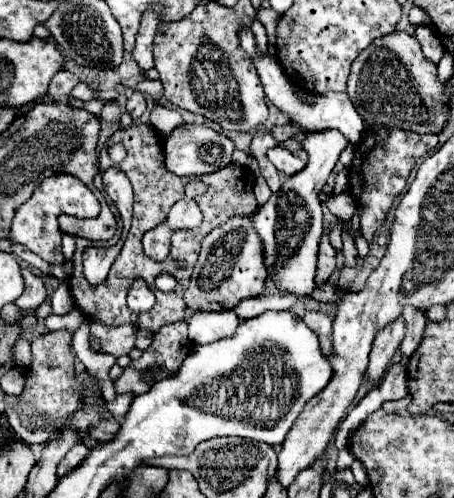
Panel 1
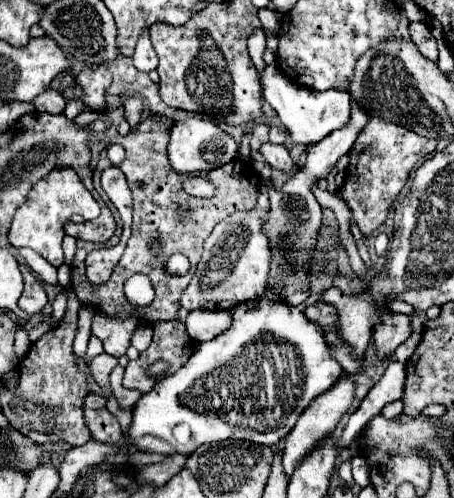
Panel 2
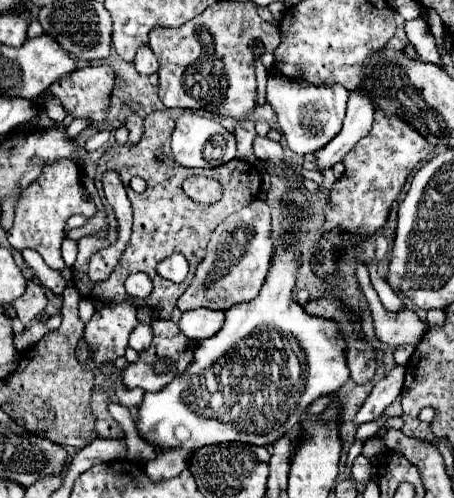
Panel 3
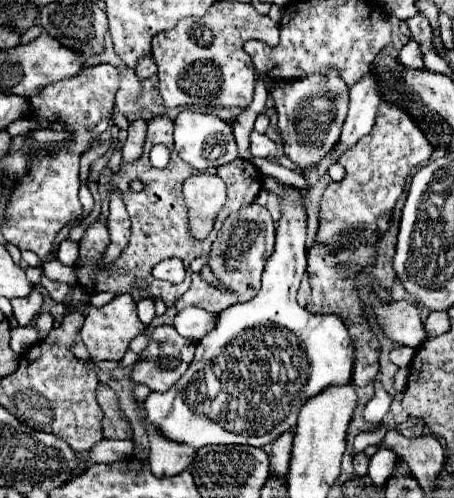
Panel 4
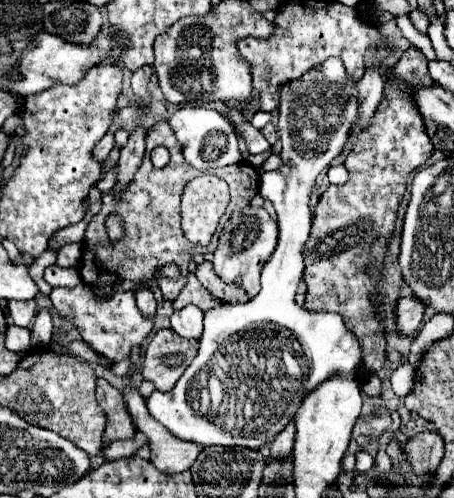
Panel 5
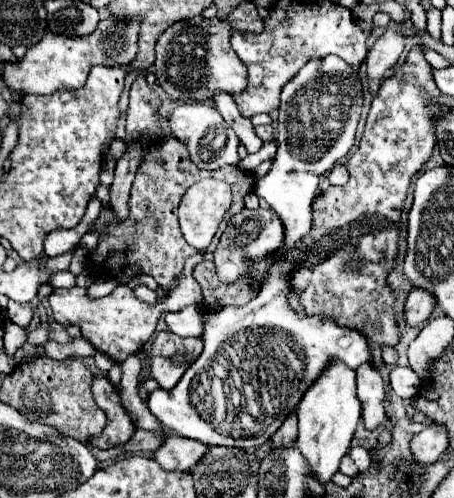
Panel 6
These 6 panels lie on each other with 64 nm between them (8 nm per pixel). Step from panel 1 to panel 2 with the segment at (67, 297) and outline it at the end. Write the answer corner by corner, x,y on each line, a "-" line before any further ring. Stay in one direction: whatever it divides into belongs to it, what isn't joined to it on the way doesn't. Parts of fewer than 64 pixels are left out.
60,292
52,304
52,320
54,320
54,324
58,324
62,320
64,310
66,310
66,294

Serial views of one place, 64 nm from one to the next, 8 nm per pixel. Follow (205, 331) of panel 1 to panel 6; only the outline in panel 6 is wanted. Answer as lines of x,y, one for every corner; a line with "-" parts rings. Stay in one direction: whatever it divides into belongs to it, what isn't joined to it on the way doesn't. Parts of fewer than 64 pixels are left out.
184,306
178,312
168,312
164,316
168,330
186,338
186,336
202,336
202,314
196,306

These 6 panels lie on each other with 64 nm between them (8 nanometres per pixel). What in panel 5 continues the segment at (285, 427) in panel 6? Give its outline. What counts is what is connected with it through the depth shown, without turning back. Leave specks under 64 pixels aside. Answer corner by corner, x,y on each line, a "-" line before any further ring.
292,422
270,444
272,458
288,458
292,454
292,448
294,448
294,436
296,436
296,426

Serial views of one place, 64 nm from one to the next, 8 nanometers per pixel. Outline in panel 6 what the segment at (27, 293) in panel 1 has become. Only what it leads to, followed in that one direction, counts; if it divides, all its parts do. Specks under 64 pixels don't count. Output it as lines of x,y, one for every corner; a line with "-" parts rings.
8,302
6,308
6,316
10,322
14,322
20,328
28,328
30,320
32,320
32,306
30,304
18,304
18,302

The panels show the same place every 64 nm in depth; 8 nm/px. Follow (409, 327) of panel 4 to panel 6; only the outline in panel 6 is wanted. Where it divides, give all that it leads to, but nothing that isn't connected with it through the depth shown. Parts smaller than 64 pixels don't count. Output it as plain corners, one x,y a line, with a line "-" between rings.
412,288
404,306
404,314
406,314
406,322
410,326
418,326
420,322
428,320
430,314
436,308
436,300
432,300
430,292
424,292
420,288

